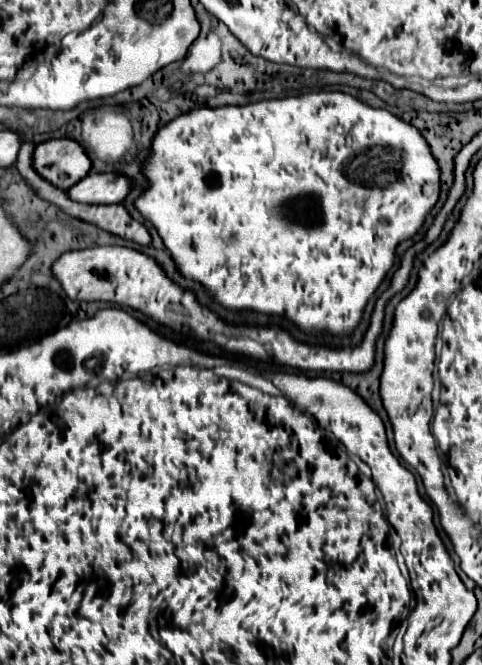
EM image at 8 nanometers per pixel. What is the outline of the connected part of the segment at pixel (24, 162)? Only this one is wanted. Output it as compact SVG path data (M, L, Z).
M26 141L26 143L20 147L18 159L16 159L16 161L18 161L18 163L16 163L16 169L18 169L20 175L28 181L28 185L32 185L34 191L38 191L38 195L40 195L42 199L46 199L46 201L50 201L50 203L54 203L54 205L58 205L62 211L66 211L66 213L72 215L72 217L78 217L78 219L82 219L82 221L88 221L88 223L92 223L92 225L102 227L102 229L108 231L108 233L120 235L120 237L124 237L124 239L128 239L128 241L136 241L136 243L140 243L140 245L148 245L148 243L150 243L150 233L148 233L148 229L146 229L142 223L138 223L136 219L132 219L132 215L128 213L128 209L126 209L122 203L112 203L112 205L80 205L78 201L72 201L72 199L68 197L68 193L64 193L62 189L52 189L52 185L48 185L48 181L44 181L44 177L36 177L36 173L32 173L32 149L36 149L36 143L32 143L32 141Z

